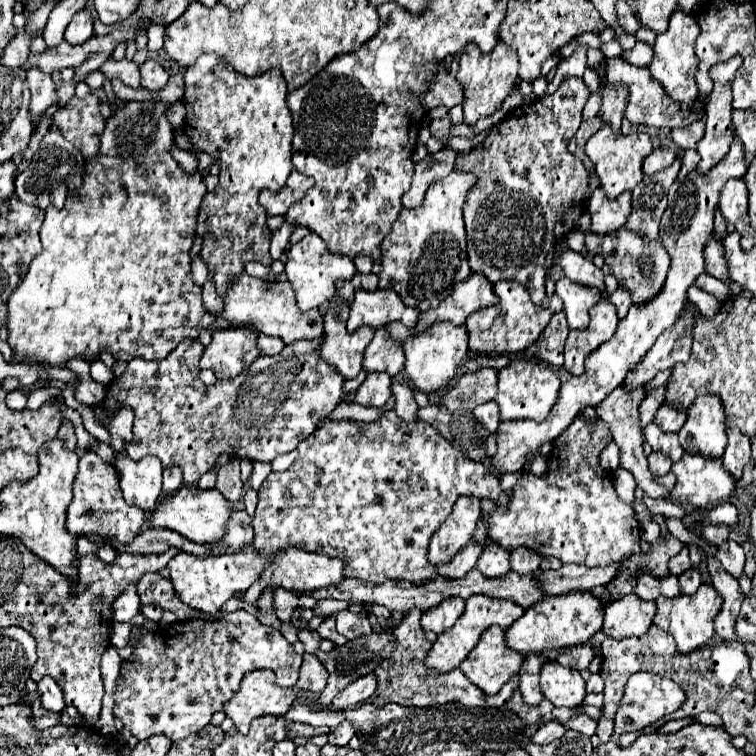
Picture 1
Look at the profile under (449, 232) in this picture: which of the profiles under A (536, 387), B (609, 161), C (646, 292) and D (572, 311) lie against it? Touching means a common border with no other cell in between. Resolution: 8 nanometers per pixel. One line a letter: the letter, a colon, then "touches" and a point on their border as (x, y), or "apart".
A: apart
B: apart
C: apart
D: apart

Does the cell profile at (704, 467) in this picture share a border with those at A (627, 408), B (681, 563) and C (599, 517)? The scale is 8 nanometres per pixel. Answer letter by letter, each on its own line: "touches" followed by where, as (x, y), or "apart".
A: touches (674, 485)
B: apart
C: apart

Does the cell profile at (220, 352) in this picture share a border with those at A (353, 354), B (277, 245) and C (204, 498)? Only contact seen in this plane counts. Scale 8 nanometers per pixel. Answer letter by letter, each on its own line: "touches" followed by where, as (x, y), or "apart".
A: apart
B: apart
C: apart

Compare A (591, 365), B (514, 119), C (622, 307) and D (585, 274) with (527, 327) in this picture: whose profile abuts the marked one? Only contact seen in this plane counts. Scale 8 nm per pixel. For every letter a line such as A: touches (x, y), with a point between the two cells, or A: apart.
A: apart
B: touches (524, 286)
C: apart
D: apart

